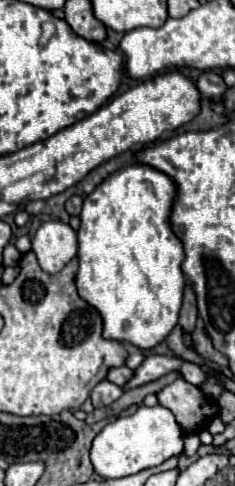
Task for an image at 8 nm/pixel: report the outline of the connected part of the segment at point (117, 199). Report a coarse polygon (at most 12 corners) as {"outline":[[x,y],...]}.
{"outline":[[174,180],[84,198],[76,286],[104,338],[154,348],[186,278]]}

